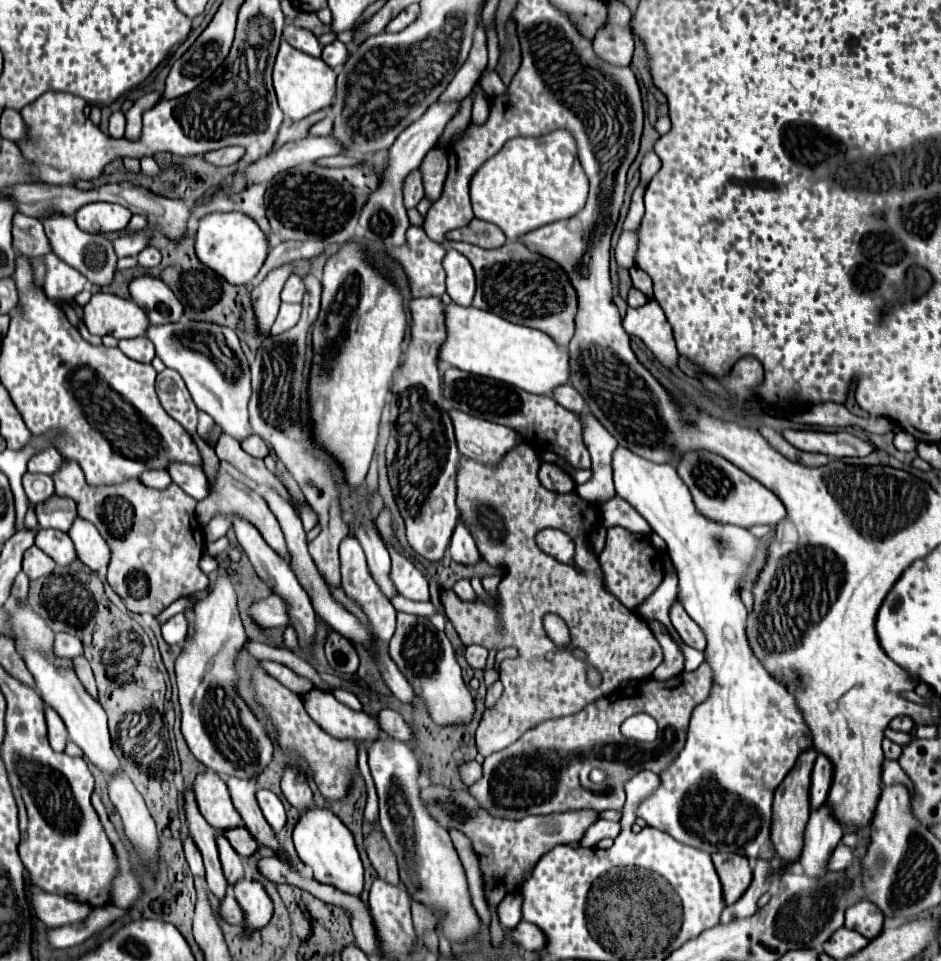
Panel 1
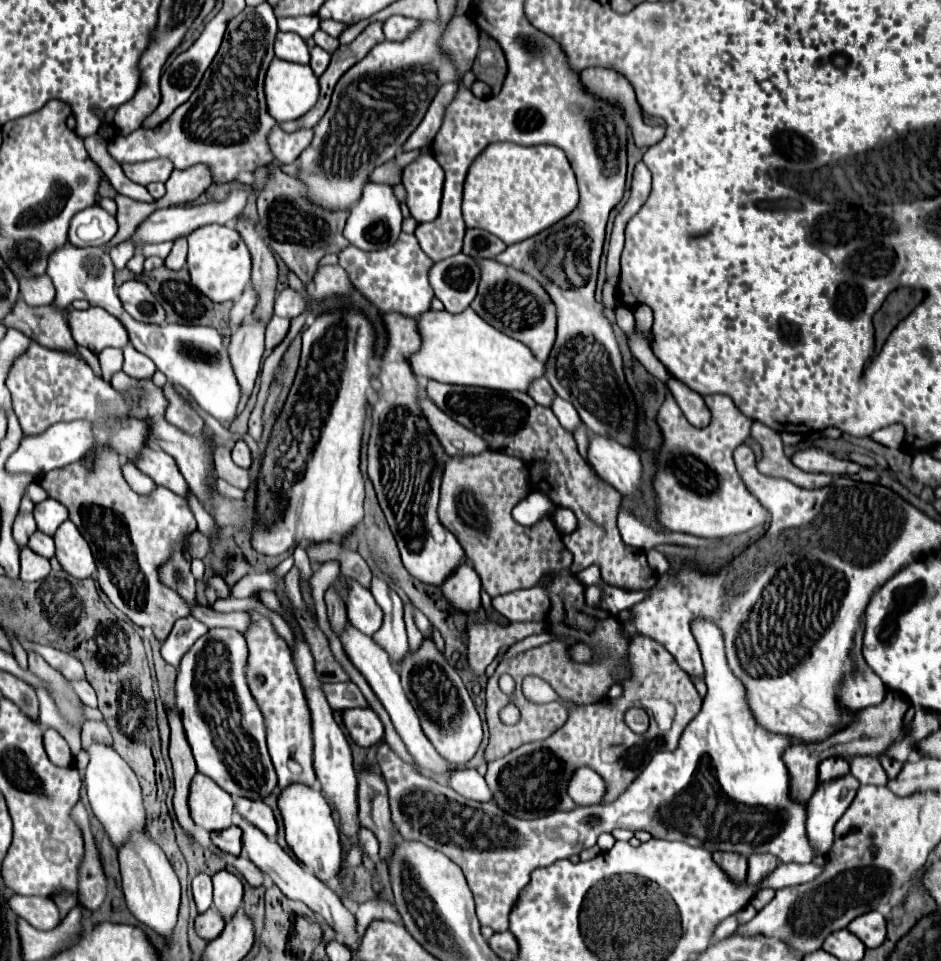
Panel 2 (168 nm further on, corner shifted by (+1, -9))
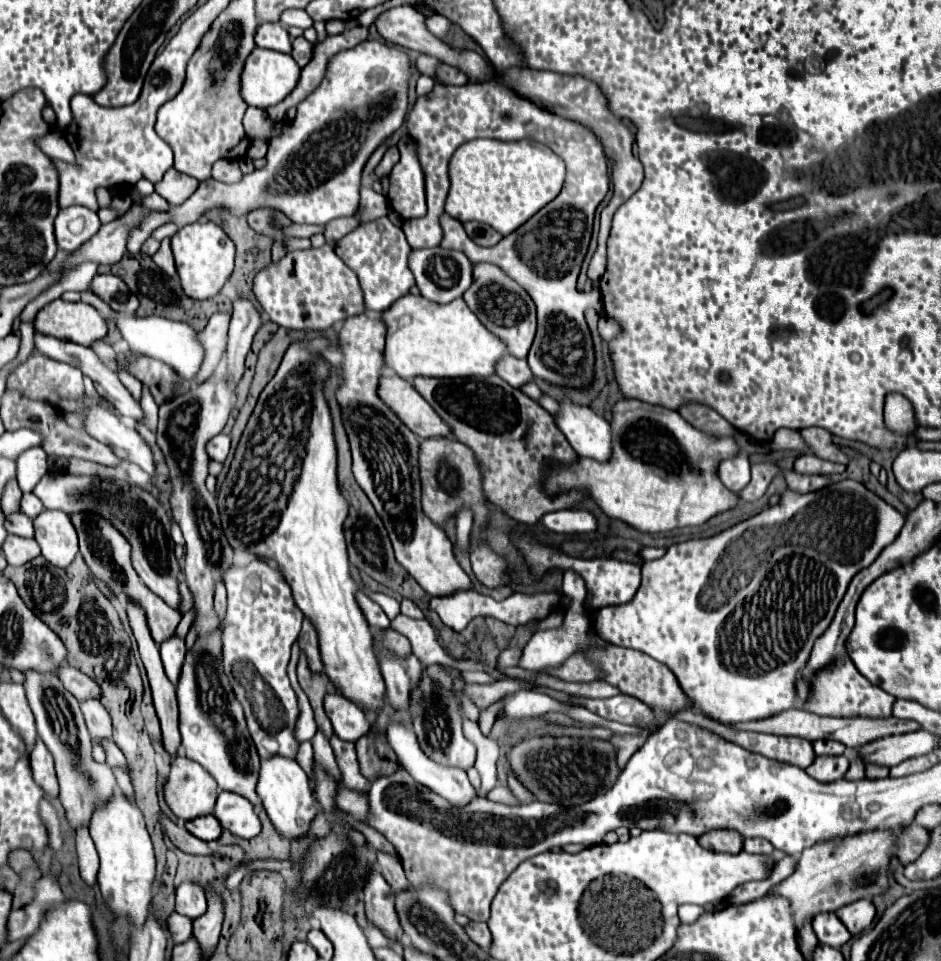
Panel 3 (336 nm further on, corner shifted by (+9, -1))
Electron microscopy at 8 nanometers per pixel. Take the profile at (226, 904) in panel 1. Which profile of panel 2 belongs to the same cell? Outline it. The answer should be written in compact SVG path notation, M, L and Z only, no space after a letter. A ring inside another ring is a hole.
M212 906L208 912L198 914L194 920L194 930L204 940L214 940L214 936L220 936L224 926L226 926L224 918L220 914L216 914L216 910Z

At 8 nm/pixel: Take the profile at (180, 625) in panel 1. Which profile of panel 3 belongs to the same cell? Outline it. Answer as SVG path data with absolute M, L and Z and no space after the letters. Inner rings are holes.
M178 634L170 636L168 640L164 640L164 644L160 644L160 654L162 654L164 670L166 670L166 674L168 674L172 684L178 684L184 652L186 652L186 644L184 644L184 640Z

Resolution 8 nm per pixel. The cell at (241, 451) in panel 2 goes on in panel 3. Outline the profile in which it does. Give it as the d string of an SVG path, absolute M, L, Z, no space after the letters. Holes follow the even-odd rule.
M220 434L220 436L214 436L210 442L208 442L208 456L216 462L224 462L228 452L230 452L230 436L226 434Z

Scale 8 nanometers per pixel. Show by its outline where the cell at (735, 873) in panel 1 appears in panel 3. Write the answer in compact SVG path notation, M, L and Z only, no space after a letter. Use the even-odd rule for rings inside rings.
M716 830L716 832L708 832L704 836L698 838L698 842L714 852L730 852L730 854L738 854L742 850L742 836L738 832L732 830Z

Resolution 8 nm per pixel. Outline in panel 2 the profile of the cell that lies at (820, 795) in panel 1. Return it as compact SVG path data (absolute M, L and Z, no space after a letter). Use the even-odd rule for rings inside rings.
M842 756L826 758L826 760L820 764L820 782L832 780L834 776L846 776L848 772L850 772L850 764L848 764L846 758L842 758Z

